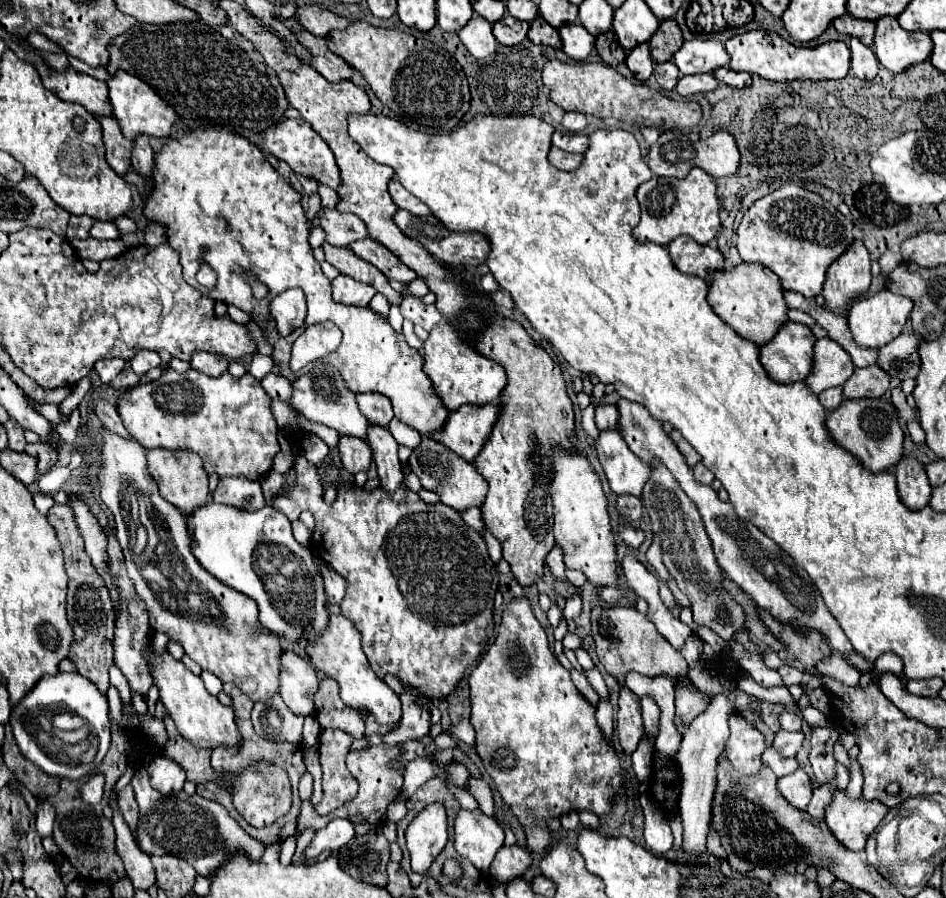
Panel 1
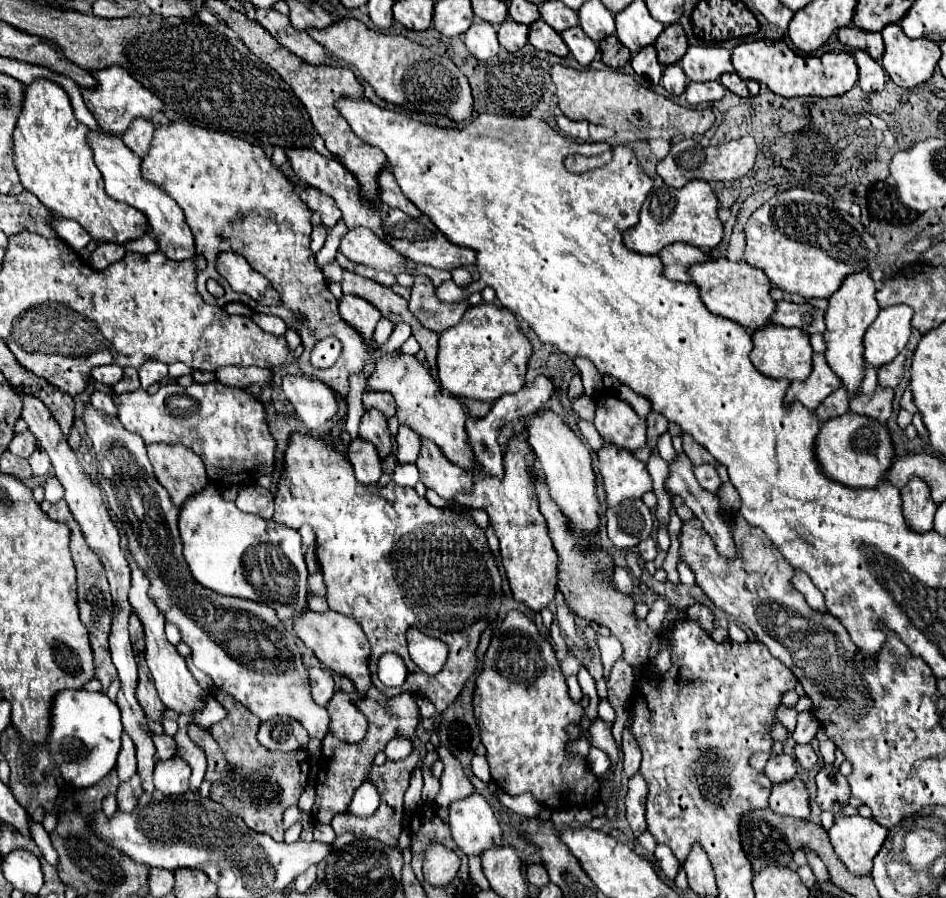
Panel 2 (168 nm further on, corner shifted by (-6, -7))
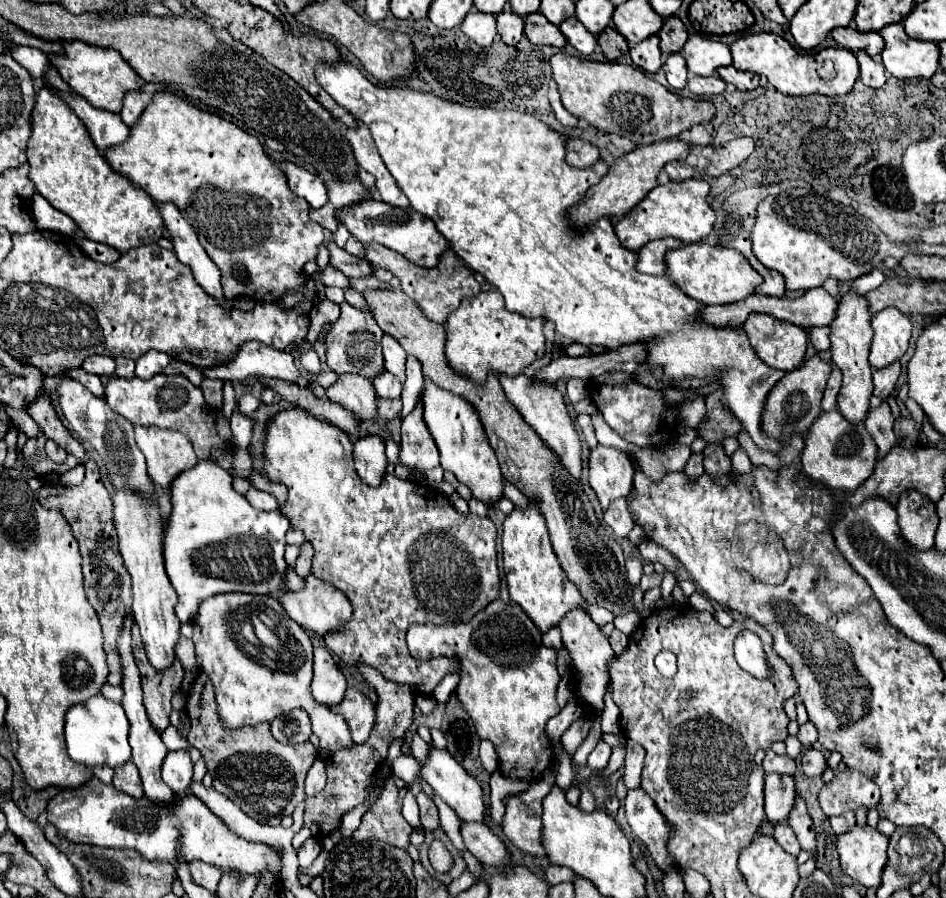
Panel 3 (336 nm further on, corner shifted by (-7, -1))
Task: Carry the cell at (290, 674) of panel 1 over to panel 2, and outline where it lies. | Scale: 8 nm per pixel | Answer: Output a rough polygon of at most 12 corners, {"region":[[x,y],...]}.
{"region":[[308,668],[312,700],[326,706],[334,694],[326,668]]}

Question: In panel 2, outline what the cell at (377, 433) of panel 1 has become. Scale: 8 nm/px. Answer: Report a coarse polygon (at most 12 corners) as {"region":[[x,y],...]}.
{"region":[[364,412],[360,438],[372,442],[382,460],[392,454],[384,414]]}

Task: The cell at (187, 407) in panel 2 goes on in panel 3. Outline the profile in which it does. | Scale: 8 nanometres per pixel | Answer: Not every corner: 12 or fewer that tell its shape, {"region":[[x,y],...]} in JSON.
{"region":[[183,374],[109,378],[133,424],[183,432],[199,460],[233,448],[229,422]]}

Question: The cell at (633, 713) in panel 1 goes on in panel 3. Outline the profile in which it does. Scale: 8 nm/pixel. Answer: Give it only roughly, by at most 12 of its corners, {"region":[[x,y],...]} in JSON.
{"region":[[627,740],[623,782],[629,790],[641,786],[645,750]]}

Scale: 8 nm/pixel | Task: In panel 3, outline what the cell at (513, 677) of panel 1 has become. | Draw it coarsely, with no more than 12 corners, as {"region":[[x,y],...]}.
{"region":[[513,602],[409,628],[418,660],[459,658],[457,700],[501,772],[539,780],[557,654]]}

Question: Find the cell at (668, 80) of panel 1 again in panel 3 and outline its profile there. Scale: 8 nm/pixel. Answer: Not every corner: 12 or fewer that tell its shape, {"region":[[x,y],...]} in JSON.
{"region":[[681,54],[667,56],[663,70],[671,88],[687,84],[687,66]]}

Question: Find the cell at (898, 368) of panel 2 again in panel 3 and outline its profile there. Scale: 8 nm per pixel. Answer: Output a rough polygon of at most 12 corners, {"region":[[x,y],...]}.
{"region":[[899,362],[873,370],[875,396],[889,398],[897,378]]}

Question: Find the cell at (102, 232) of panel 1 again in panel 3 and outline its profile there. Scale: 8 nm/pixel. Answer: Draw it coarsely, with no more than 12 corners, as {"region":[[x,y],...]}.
{"region":[[39,192],[31,212],[39,230],[73,234],[75,222],[55,210]]}

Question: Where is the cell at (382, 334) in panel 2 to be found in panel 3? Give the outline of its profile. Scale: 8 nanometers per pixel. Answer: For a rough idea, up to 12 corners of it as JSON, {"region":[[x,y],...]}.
{"region":[[383,336],[385,370],[405,382],[405,350]]}

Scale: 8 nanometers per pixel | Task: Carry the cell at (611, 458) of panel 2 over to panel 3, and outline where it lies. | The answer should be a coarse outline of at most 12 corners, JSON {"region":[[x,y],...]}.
{"region":[[591,450],[589,486],[603,510],[633,490],[629,454]]}

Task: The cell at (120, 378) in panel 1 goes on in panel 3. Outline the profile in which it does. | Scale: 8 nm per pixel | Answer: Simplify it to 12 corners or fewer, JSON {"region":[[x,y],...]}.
{"region":[[115,358],[115,374],[121,378],[135,376],[135,362]]}

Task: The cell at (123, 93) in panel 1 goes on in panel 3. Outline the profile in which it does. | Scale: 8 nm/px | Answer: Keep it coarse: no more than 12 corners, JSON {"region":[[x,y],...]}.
{"region":[[63,40],[49,56],[91,106],[121,112],[137,74],[119,52]]}

